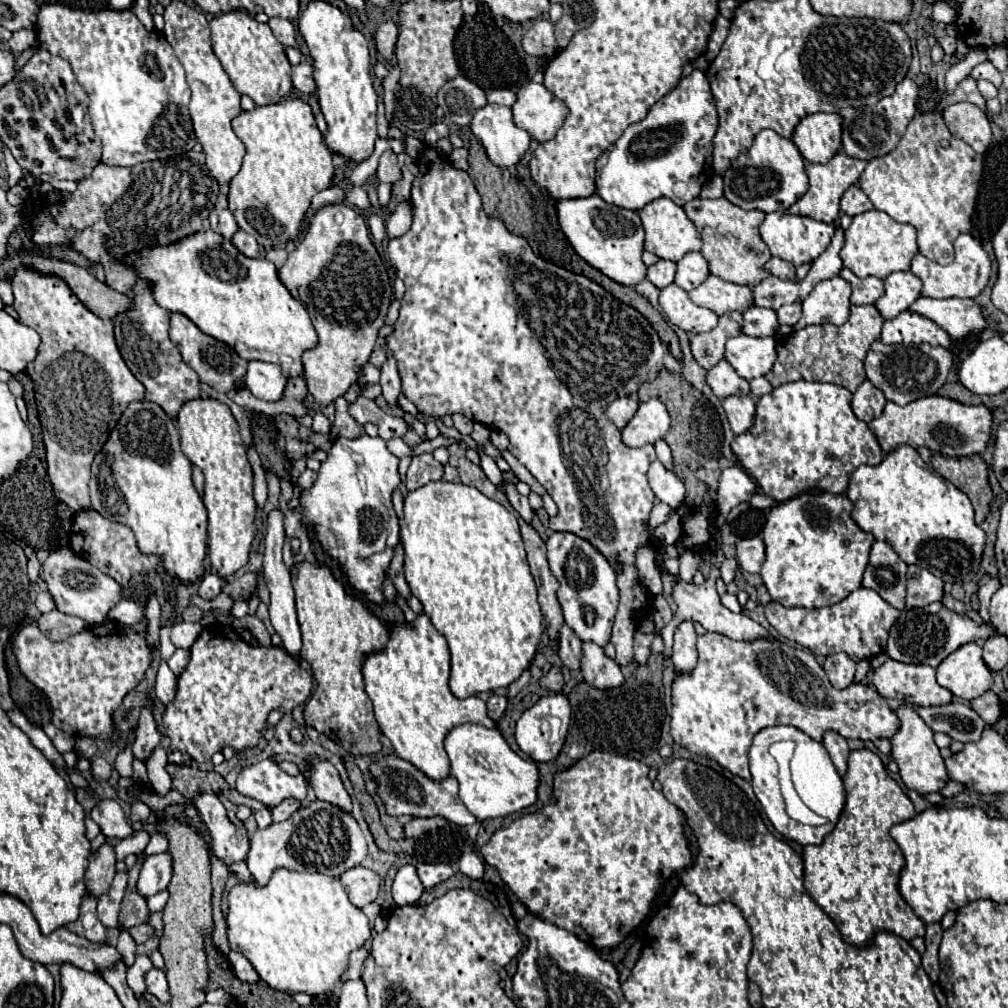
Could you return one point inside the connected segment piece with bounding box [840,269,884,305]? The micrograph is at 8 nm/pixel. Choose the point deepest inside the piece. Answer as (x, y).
(864, 291)

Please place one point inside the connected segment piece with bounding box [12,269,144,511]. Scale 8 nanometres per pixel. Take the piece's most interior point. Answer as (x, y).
(76, 418)

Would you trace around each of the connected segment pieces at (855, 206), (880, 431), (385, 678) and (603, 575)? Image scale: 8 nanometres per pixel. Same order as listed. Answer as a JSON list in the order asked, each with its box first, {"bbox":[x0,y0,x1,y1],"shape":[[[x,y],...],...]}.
[{"bbox":[840,185,872,217],"shape":[[[852,185],[846,189],[846,193],[842,195],[842,201],[840,201],[840,211],[850,215],[850,217],[856,217],[860,213],[866,213],[872,209],[872,203],[870,199],[864,195],[864,191],[858,187],[858,185]]]},{"bbox":[868,395,992,457],"shape":[[[934,395],[934,397],[916,399],[904,407],[888,401],[882,415],[872,419],[868,427],[876,435],[884,453],[890,453],[898,445],[906,443],[912,445],[914,449],[928,447],[930,451],[940,451],[942,455],[948,457],[964,457],[964,455],[982,453],[986,449],[990,427],[992,427],[992,413],[984,405],[970,407]]]},{"bbox":[364,615,496,781],"shape":[[[418,615],[414,625],[392,629],[386,651],[364,659],[366,693],[374,703],[376,721],[382,733],[392,741],[396,755],[412,763],[434,781],[450,777],[450,759],[444,751],[444,737],[458,725],[476,723],[496,727],[488,717],[486,703],[480,697],[458,699],[448,687],[450,651],[446,639],[432,627],[428,615]]]},{"bbox":[546,533,618,647],"shape":[[[552,533],[546,541],[548,563],[554,577],[560,583],[558,601],[562,605],[564,621],[572,631],[576,631],[580,641],[590,641],[606,647],[612,633],[612,621],[618,607],[618,587],[616,573],[610,563],[584,539],[574,533]]]}]

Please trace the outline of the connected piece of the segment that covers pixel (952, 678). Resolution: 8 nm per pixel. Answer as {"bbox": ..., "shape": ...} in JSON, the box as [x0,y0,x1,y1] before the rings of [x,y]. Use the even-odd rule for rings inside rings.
{"bbox":[936,643,992,701],"shape":[[[966,643],[950,653],[938,665],[936,679],[938,685],[964,701],[972,701],[992,687],[990,669],[982,661],[982,647],[976,643]]]}

